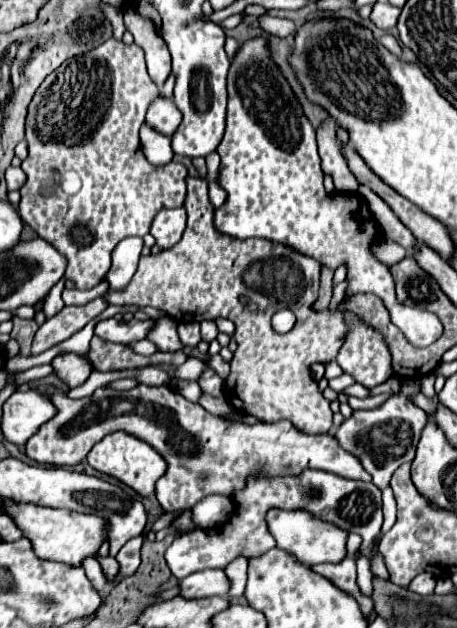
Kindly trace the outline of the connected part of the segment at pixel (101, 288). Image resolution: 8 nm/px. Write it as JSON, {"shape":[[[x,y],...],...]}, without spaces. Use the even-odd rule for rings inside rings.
{"shape":[[[106,279],[90,290],[64,288],[62,299],[65,305],[84,305],[87,302],[102,296],[102,294],[107,291],[107,288],[109,288],[109,283]]]}

